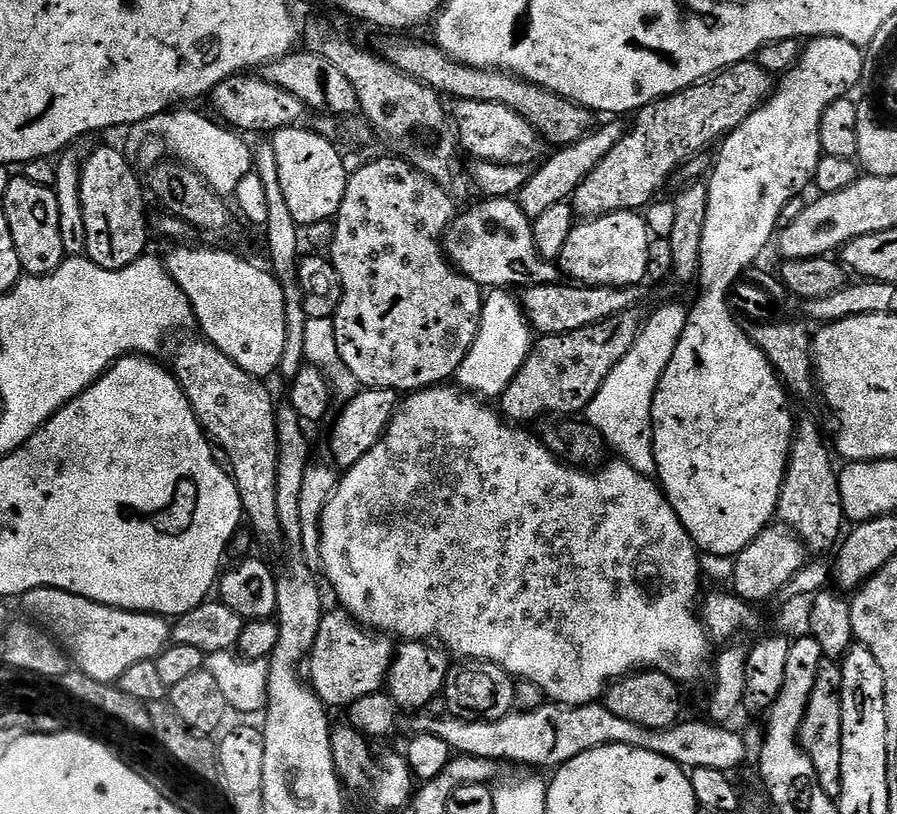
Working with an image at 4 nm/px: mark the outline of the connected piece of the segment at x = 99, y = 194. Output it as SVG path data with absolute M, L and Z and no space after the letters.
M100 148L97 152L89 151L80 170L82 178L82 215L86 218L87 259L92 260L102 270L122 270L149 251L150 215L144 209L146 188L136 177L132 164L116 148Z

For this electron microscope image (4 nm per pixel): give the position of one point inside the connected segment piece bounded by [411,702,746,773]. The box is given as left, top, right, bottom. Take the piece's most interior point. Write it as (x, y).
(548, 737)

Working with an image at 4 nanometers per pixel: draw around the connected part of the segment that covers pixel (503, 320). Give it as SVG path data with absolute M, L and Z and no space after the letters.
M492 290L484 297L484 309L480 315L480 329L474 338L474 346L466 354L455 379L463 391L481 397L498 398L510 386L514 374L522 368L534 343L534 333L524 317L519 299L508 290Z

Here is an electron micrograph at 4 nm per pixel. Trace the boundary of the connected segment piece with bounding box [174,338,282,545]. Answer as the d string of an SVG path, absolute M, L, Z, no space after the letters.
M203 338L192 340L177 350L174 375L205 433L214 441L222 456L224 451L223 459L230 469L232 480L238 486L244 514L247 523L252 523L251 531L255 539L259 543L261 540L264 544L279 545L282 537L278 520L278 426L276 425L278 404L277 401L272 401L272 392L264 385L267 383L259 376L246 374L242 366L230 362L230 358L222 354L222 350L218 350Z

